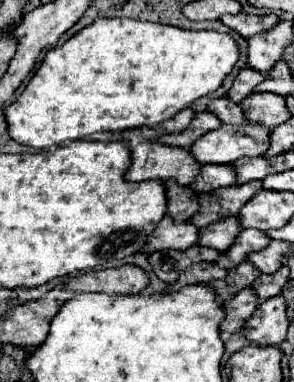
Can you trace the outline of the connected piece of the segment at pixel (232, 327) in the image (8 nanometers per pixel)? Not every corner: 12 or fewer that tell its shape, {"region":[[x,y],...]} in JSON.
{"region":[[253,287],[225,303],[223,331],[241,331],[259,305]]}

